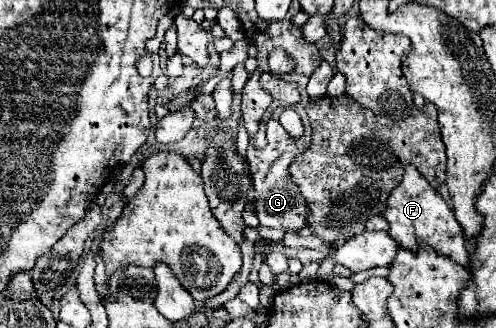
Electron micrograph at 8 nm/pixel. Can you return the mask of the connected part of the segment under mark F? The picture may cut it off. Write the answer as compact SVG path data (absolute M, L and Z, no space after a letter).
M406 165L404 179L390 193L390 197L386 201L386 211L382 213L382 217L390 225L390 229L388 229L390 237L394 237L394 241L398 241L400 247L414 249L416 241L420 239L420 241L432 245L436 253L442 253L442 255L450 257L458 265L462 265L462 267L468 265L470 255L468 255L468 249L466 249L462 227L458 225L452 209L446 205L442 195L436 189L430 187L430 183L416 171L414 165Z

